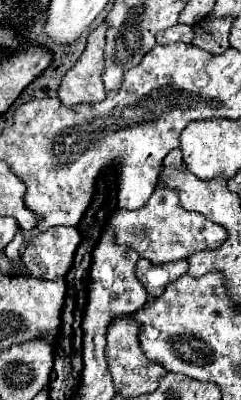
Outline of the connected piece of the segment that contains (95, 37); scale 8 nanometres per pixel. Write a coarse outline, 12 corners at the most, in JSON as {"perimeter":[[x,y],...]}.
{"perimeter":[[107,23],[91,31],[59,85],[67,107],[105,97],[101,71]]}

